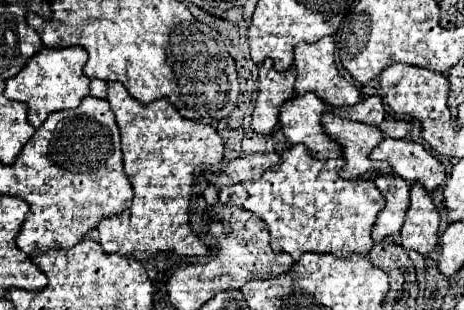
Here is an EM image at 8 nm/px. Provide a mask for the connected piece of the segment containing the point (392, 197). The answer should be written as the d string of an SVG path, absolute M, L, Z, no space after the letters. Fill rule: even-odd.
M364 174L357 180L371 179L377 182L379 192L385 196L385 208L381 210L381 216L377 218L377 224L373 228L373 242L379 244L387 236L393 236L401 230L403 218L409 206L409 184L401 180L397 174Z

